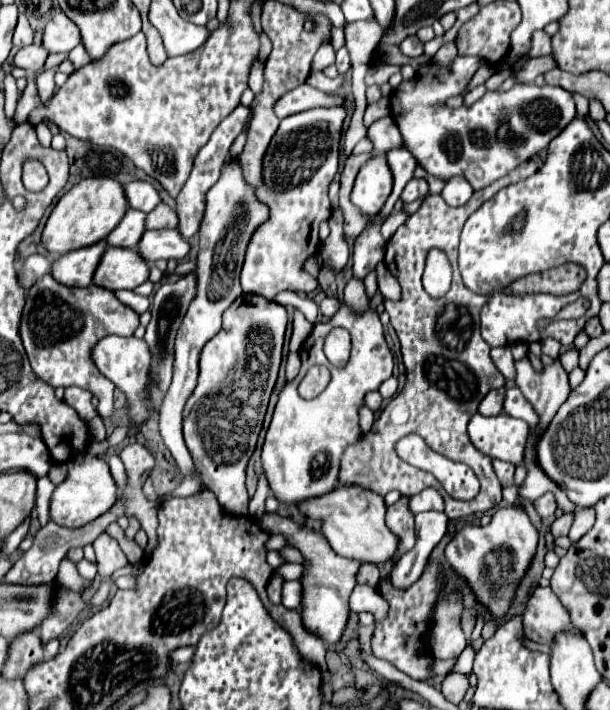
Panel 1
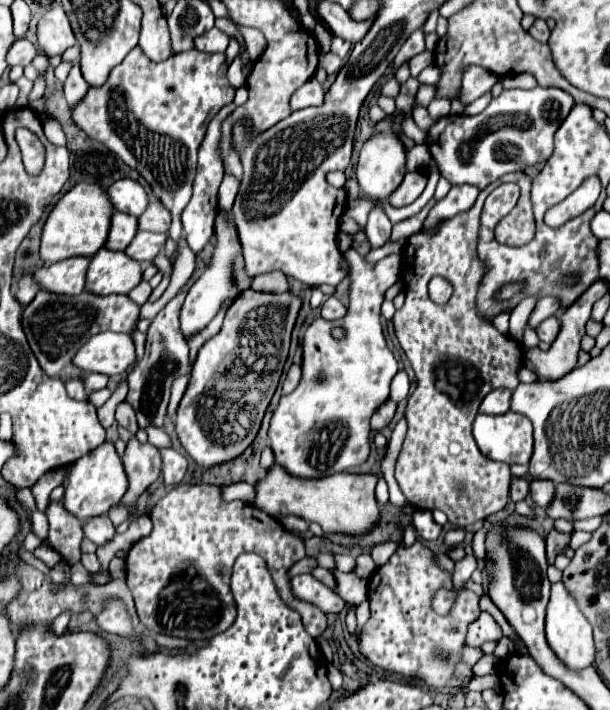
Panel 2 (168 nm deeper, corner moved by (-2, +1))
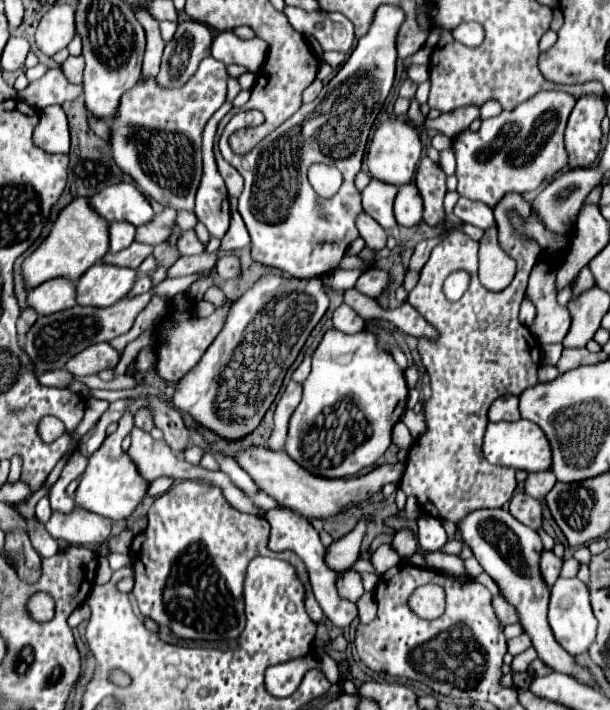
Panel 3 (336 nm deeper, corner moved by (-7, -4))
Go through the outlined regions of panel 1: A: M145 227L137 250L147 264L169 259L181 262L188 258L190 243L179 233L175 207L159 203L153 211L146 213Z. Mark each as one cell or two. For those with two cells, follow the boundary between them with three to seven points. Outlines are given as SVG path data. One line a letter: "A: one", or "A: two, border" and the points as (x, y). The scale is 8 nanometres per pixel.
A: two, border (177, 228), (161, 229), (146, 230)

